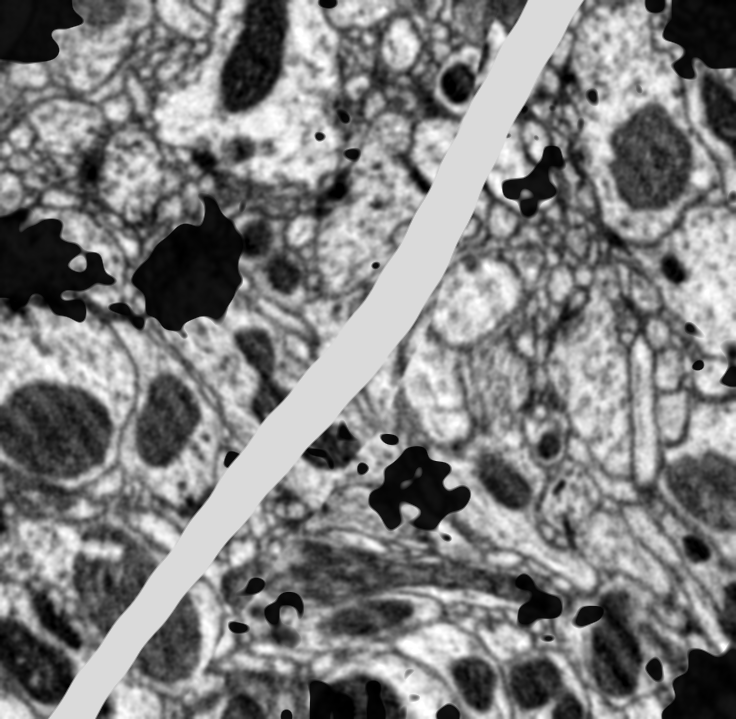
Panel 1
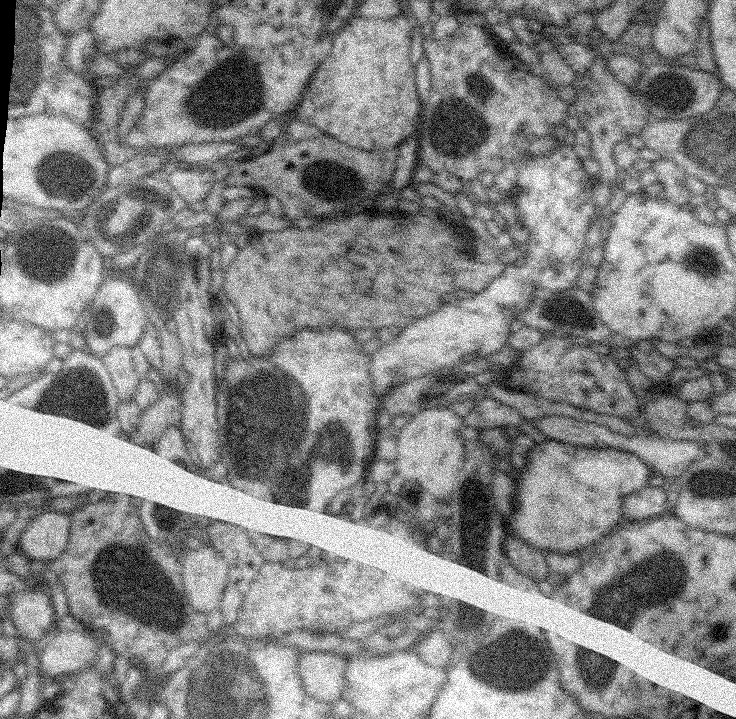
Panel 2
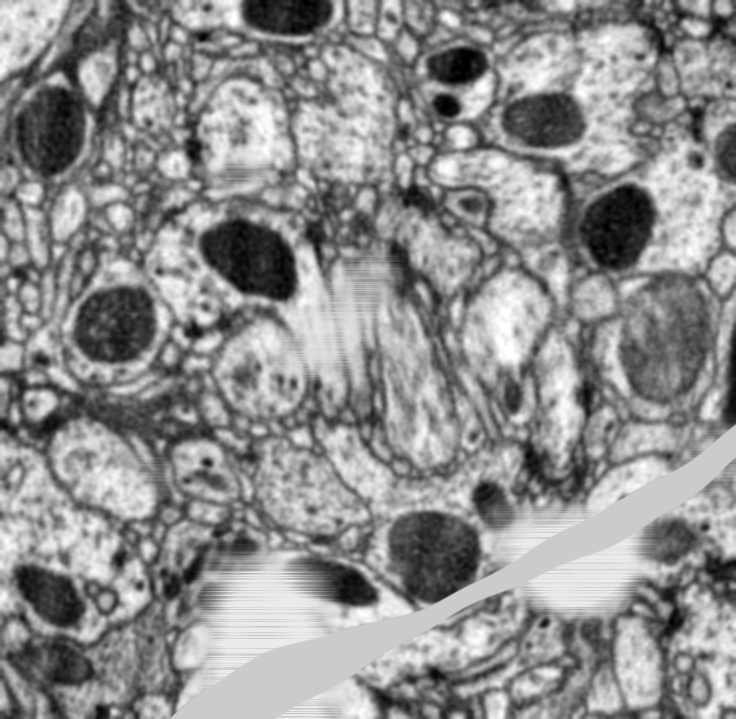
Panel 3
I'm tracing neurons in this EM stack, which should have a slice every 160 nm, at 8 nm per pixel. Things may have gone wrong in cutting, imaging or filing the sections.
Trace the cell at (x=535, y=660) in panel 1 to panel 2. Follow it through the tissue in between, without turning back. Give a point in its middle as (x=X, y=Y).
(x=83, y=405)

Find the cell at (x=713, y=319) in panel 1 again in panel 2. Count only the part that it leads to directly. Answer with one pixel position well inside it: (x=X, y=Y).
(x=506, y=703)

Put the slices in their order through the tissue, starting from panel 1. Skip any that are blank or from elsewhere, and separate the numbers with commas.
1, 2, 3

